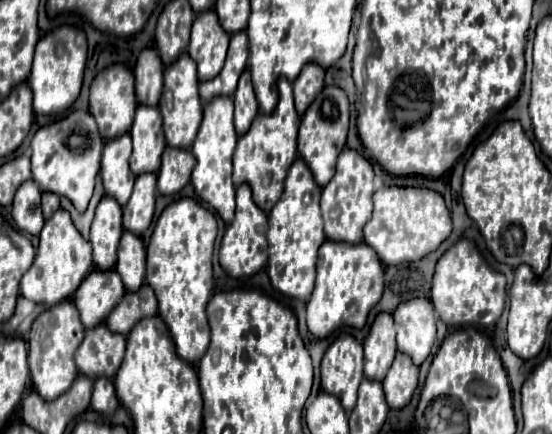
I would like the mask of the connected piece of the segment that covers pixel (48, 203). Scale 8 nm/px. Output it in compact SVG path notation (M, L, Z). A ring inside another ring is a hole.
M43 193L43 217L49 219L53 211L59 209L59 195L57 193Z

